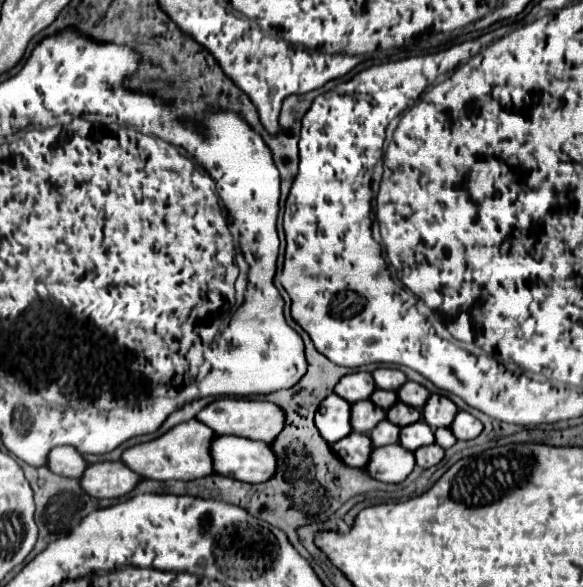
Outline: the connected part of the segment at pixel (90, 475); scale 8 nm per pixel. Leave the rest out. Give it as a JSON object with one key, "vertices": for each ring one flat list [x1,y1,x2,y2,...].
{"vertices":[[100,462,84,470,80,478,80,488,94,498,120,498,128,494,140,476,126,468,122,462]]}

